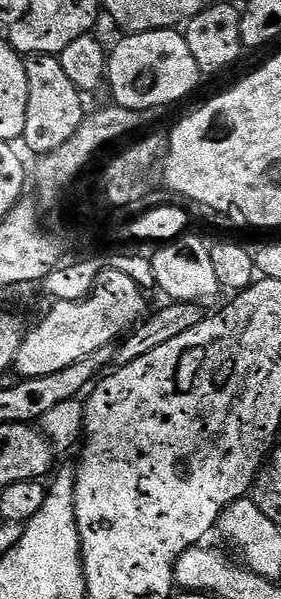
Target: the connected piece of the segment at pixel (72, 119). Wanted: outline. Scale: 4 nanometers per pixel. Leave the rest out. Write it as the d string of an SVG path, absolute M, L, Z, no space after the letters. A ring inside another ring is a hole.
M30 53L24 57L26 67L26 131L22 138L25 145L35 155L56 152L66 139L71 139L74 131L84 122L86 108L85 98L70 83L66 70L62 67L59 56L54 53Z

